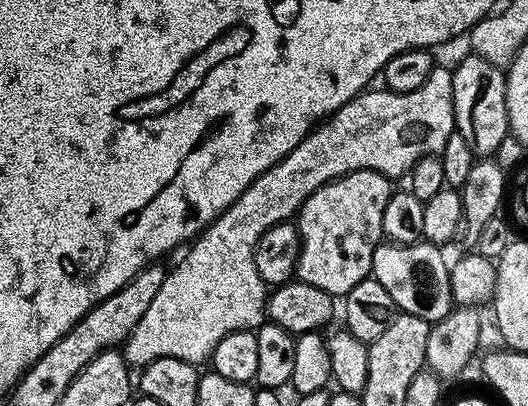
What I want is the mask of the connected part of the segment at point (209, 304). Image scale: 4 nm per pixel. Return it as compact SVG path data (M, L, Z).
M437 67L433 69L430 79L426 79L426 83L418 87L418 91L409 93L393 93L384 87L361 92L359 97L346 102L338 112L319 122L302 139L302 143L298 143L294 151L290 151L290 155L258 175L258 179L254 179L254 183L250 183L250 187L246 187L246 191L238 195L234 204L187 246L188 254L173 269L169 268L165 272L162 287L158 287L154 299L150 299L146 315L138 319L138 327L134 327L123 346L124 360L129 366L145 367L159 357L173 357L193 363L207 362L214 347L225 335L235 329L259 326L266 309L266 286L254 267L254 250L260 236L270 227L285 224L289 219L295 218L306 199L314 195L318 187L335 177L359 169L369 169L378 171L389 179L397 179L396 177L403 173L405 176L411 171L418 159L443 154L448 140L456 133L452 106L452 72L451 68Z

